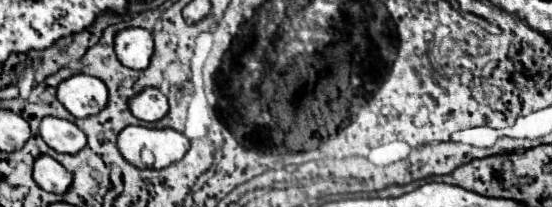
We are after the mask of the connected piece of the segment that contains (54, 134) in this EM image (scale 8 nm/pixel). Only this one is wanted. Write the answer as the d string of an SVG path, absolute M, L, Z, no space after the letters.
M44 117L40 123L40 135L48 147L58 153L78 153L86 145L86 135L70 121L58 117Z

